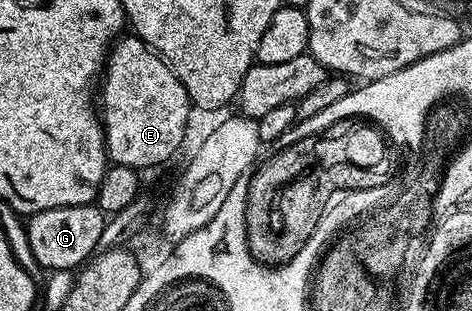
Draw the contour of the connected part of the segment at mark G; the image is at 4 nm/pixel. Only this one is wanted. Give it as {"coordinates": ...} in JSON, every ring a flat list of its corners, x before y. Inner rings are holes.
{"coordinates":[[88,203,35,213,28,216,25,229,35,261,41,269,46,272,73,271,80,268,98,250,97,242,99,237,103,237,106,222,106,212,93,203]]}

